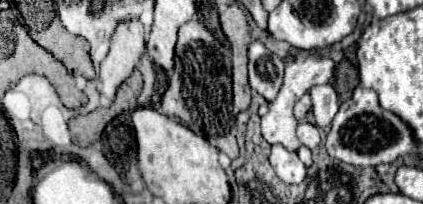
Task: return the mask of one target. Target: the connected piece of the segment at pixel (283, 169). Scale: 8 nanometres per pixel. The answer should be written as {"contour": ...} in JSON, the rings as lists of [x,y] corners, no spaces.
{"contour":[[[273,146],[269,154],[269,162],[275,174],[287,184],[301,184],[305,180],[305,166],[297,158],[297,152],[289,152],[283,146]]]}

